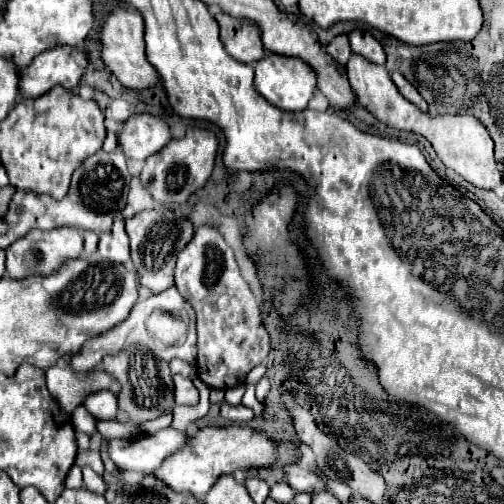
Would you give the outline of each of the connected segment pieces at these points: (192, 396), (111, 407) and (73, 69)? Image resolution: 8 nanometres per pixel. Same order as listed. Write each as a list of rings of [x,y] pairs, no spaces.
[[[173,376],[173,382],[175,382],[175,402],[177,404],[197,404],[199,400],[199,394],[197,394],[197,388],[193,386],[193,382],[189,378],[183,378],[183,376]]]
[[[109,390],[93,392],[85,398],[83,406],[99,420],[115,420],[117,418],[117,398]]]
[[[57,46],[57,50],[47,50],[33,58],[21,72],[21,94],[23,98],[37,98],[53,86],[71,90],[89,64],[87,52],[79,46]]]

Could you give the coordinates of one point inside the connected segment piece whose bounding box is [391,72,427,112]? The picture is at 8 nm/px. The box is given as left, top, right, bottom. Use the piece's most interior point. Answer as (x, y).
(405, 88)

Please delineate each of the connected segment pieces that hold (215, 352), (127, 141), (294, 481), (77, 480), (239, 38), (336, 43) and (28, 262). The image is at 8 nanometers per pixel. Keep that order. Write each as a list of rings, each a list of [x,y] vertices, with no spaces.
[[[199,226],[191,242],[181,250],[175,266],[175,286],[183,298],[187,298],[197,312],[197,372],[199,378],[211,388],[226,390],[232,385],[243,384],[245,376],[269,356],[269,334],[259,320],[259,306],[249,284],[243,280],[233,256],[233,248],[225,242],[219,230],[213,226]]]
[[[139,114],[127,120],[125,130],[119,134],[119,144],[125,150],[127,158],[145,160],[161,150],[169,138],[173,136],[167,122],[153,114]]]
[[[297,464],[285,466],[285,480],[297,490],[297,492],[313,492],[313,490],[327,490],[327,482],[323,476],[319,476],[313,470],[305,470]]]
[[[73,465],[66,476],[65,488],[79,489],[82,486],[83,486],[82,469],[77,465]]]
[[[221,12],[215,16],[221,26],[221,40],[225,50],[243,64],[259,62],[267,52],[261,46],[261,34],[257,34],[257,26],[249,26],[249,22],[237,22],[237,18],[229,18],[229,14]]]
[[[339,34],[335,36],[329,46],[327,46],[327,52],[331,54],[331,58],[339,64],[347,64],[347,58],[351,56],[351,46],[349,46],[349,40],[345,34]]]
[[[63,226],[55,230],[29,230],[23,238],[7,248],[7,274],[11,278],[25,278],[29,274],[51,274],[67,258],[79,258],[83,250],[83,236],[77,228]]]

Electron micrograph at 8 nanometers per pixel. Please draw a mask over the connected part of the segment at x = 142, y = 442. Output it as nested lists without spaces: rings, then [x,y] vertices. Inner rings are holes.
[[[173,426],[159,430],[153,436],[143,436],[137,440],[111,440],[109,442],[109,454],[117,468],[121,470],[135,470],[141,474],[149,474],[169,458],[169,454],[181,450],[185,446],[185,440],[189,440],[191,434],[187,430],[177,430]]]

